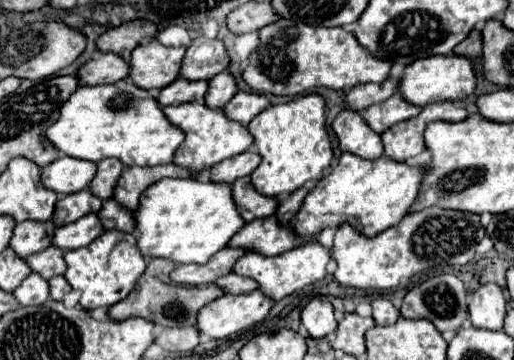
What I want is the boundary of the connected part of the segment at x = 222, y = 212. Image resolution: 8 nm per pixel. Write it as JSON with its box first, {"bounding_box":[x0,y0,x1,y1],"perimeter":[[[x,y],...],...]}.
{"bounding_box":[136,179,246,263],"perimeter":[[[162,179],[146,189],[140,197],[140,207],[136,211],[136,229],[140,233],[138,237],[138,249],[142,255],[150,257],[164,257],[172,259],[174,263],[206,263],[214,253],[224,249],[230,239],[246,225],[242,215],[238,213],[238,207],[234,205],[234,195],[230,193],[230,183],[204,183],[198,179]]]}

